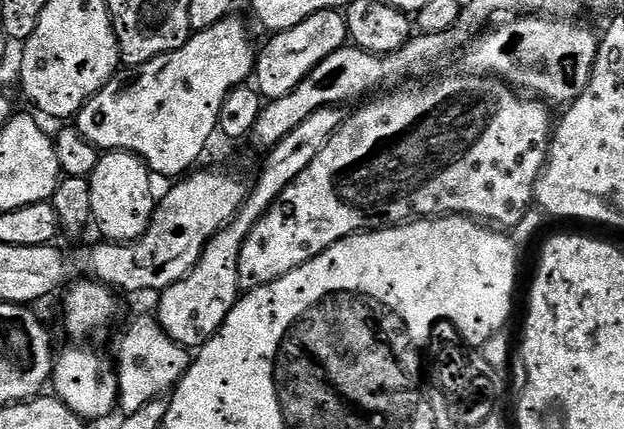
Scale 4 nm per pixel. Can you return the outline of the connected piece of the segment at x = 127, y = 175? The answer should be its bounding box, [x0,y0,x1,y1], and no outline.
[91,151,157,243]

